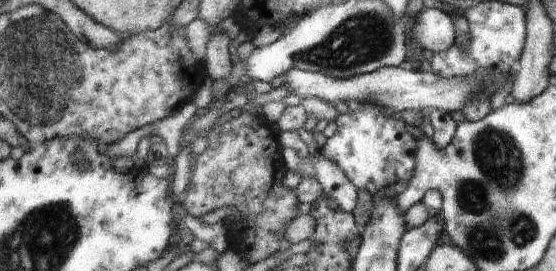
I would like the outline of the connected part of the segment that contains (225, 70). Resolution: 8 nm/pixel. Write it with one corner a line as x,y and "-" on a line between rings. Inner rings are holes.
222,33
210,39
205,50
205,65
213,80
226,80
233,62
230,60
228,46
231,40

